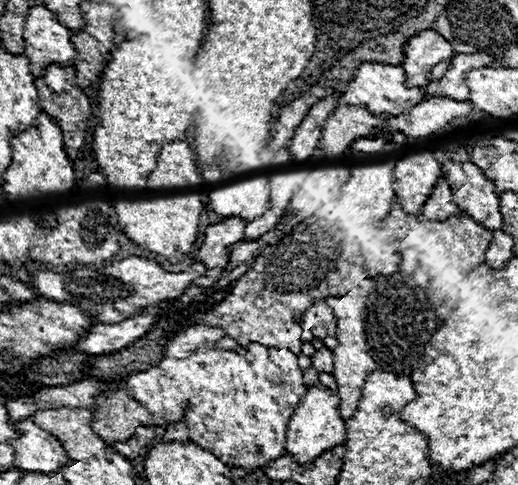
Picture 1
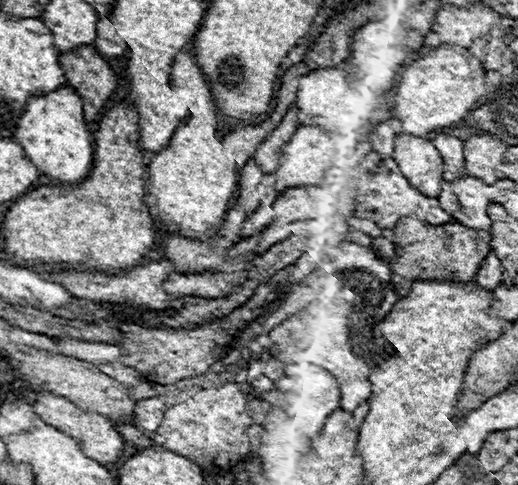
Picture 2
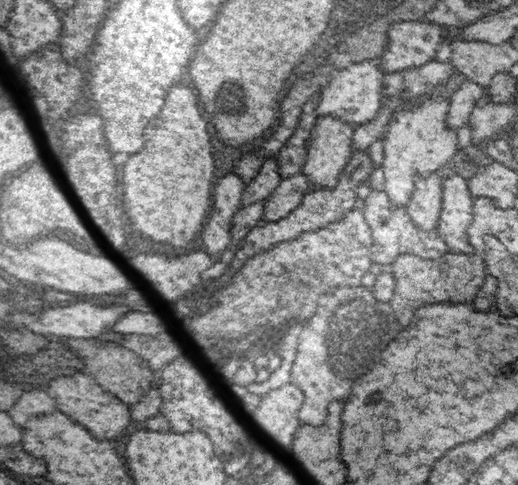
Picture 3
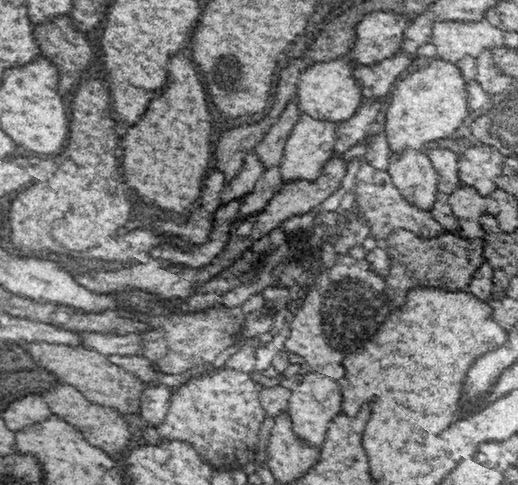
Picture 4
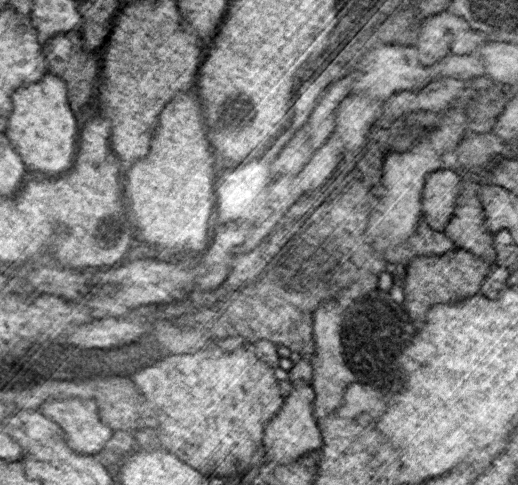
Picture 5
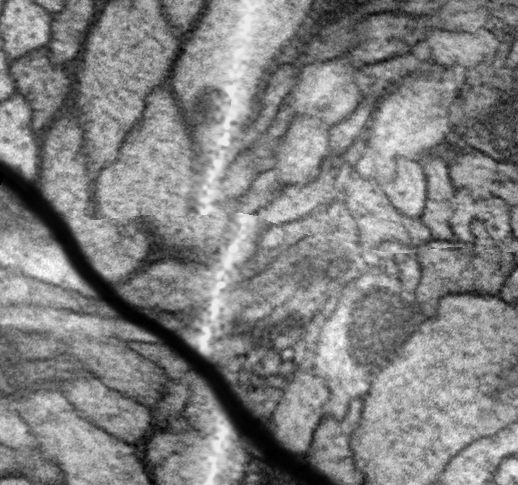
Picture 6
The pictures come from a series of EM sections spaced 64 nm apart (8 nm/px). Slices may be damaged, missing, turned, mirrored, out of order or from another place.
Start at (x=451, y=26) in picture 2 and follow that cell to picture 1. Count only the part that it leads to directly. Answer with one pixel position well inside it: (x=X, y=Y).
(x=501, y=92)

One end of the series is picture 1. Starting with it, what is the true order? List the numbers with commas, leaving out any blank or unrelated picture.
1, 5, 3, 6, 4, 2

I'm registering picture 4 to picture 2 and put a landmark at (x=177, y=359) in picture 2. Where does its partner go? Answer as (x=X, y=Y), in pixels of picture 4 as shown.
(x=184, y=348)

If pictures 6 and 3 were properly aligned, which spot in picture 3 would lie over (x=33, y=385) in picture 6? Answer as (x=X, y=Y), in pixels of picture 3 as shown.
(x=13, y=378)

